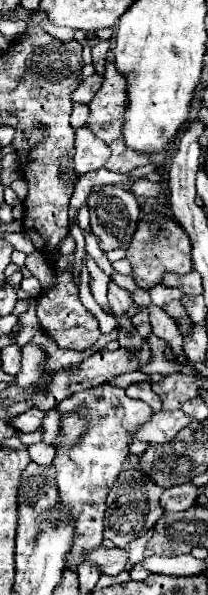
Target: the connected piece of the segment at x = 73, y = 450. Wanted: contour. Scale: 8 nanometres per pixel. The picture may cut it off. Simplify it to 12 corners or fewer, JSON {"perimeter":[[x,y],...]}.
{"perimeter":[[99,385],[57,405],[89,433],[55,445],[59,511],[77,523],[65,567],[103,543],[105,499],[153,411]]}

